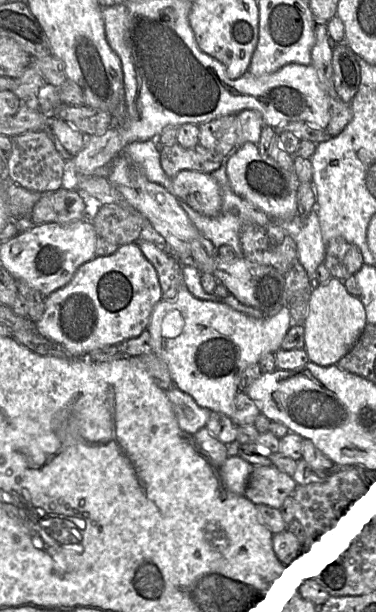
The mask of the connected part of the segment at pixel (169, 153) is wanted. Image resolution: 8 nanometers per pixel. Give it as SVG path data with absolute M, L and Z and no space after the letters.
M175 143L171 146L160 146L159 152L161 167L170 178L182 170L210 174L223 166L227 157L200 144L186 149Z

